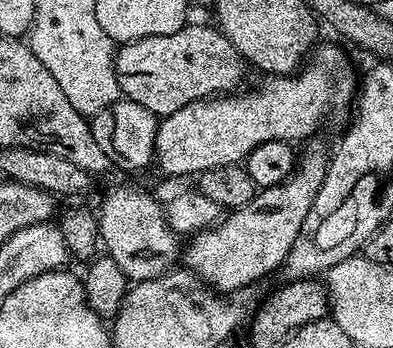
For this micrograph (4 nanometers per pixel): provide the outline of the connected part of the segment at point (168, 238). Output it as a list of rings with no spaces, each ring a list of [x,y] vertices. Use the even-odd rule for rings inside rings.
[[[112,187],[104,195],[100,211],[99,242],[104,251],[108,250],[105,251],[107,258],[118,261],[118,269],[122,269],[133,284],[158,279],[177,266],[176,254],[179,251],[181,254],[181,240],[172,230],[162,203],[150,192],[136,187]]]

